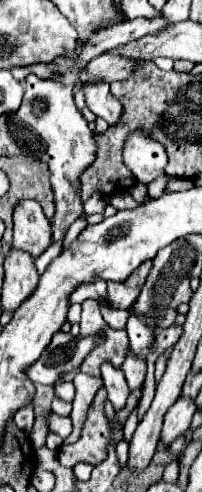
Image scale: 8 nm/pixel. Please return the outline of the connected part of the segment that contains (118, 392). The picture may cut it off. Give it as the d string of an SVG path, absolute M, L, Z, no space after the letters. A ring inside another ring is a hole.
M103 363L101 379L103 379L103 387L107 389L111 405L115 409L121 409L125 405L127 395L129 395L129 387L127 387L123 371L117 367L111 367L111 363Z

